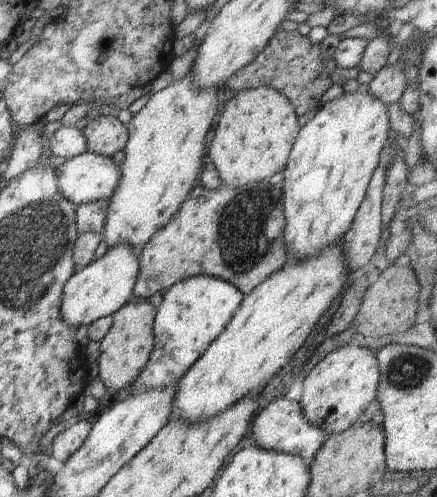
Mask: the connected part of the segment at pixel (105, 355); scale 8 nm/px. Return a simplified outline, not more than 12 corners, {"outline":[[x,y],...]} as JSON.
{"outline":[[132,297],[100,341],[98,378],[121,395],[144,370],[157,310]]}

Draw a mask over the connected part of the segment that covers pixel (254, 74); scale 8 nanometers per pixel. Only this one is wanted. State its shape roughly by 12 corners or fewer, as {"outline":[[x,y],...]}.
{"outline":[[281,30],[223,89],[264,86],[299,117],[333,85],[320,45]]}

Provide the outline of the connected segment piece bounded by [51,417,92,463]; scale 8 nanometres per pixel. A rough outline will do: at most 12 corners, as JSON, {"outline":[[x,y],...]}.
{"outline":[[83,417],[54,437],[51,456],[66,462],[84,444],[90,422]]}

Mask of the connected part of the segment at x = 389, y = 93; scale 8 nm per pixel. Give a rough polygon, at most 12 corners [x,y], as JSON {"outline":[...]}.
{"outline":[[382,66],[366,88],[384,104],[400,102],[406,74]]}

